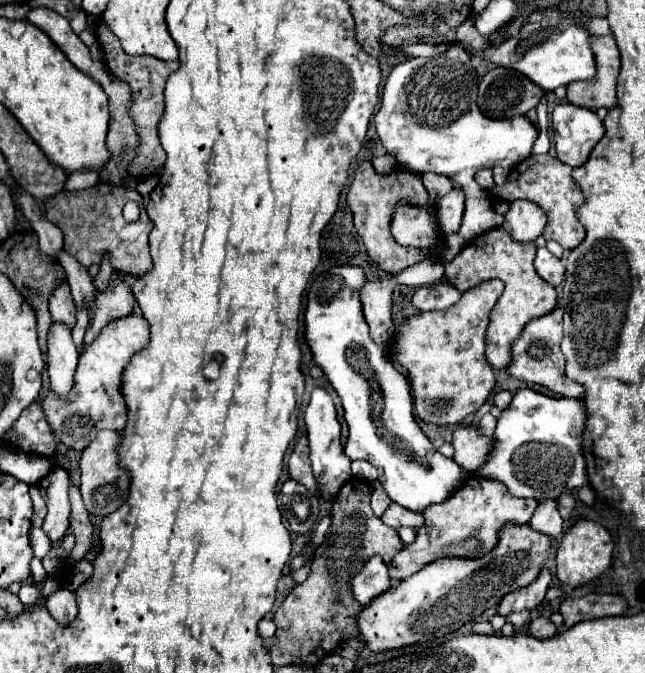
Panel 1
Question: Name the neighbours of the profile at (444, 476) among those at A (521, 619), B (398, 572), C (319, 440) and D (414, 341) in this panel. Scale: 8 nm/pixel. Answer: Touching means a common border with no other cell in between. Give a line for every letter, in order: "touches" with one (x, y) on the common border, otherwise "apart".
A: apart
B: touches (450, 495)
C: touches (345, 454)
D: touches (409, 385)

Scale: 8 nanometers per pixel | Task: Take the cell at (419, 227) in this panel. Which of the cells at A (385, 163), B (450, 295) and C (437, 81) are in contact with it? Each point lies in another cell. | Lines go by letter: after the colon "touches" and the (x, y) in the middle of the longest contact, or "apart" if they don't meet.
A: apart
B: apart
C: touches (440, 244)

